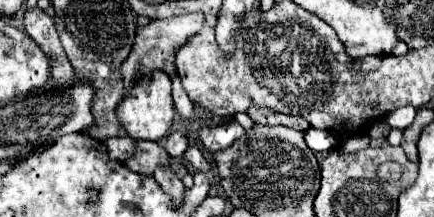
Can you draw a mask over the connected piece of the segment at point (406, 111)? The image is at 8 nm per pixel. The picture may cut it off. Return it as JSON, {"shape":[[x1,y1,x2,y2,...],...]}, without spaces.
{"shape":[[402,106,402,108,394,110,392,114,386,114,386,116,384,116,384,122,386,122,390,128,400,128,400,130,404,130,404,128,408,128,408,126,414,122,416,112,418,112,416,106]]}

